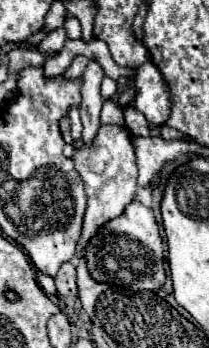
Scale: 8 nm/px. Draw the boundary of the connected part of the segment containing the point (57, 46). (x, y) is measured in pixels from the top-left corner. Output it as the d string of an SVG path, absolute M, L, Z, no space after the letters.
M63 27L51 31L51 33L39 43L39 53L45 55L45 57L55 57L55 55L61 51L65 39L67 39L67 37L65 37L65 29L63 29Z

